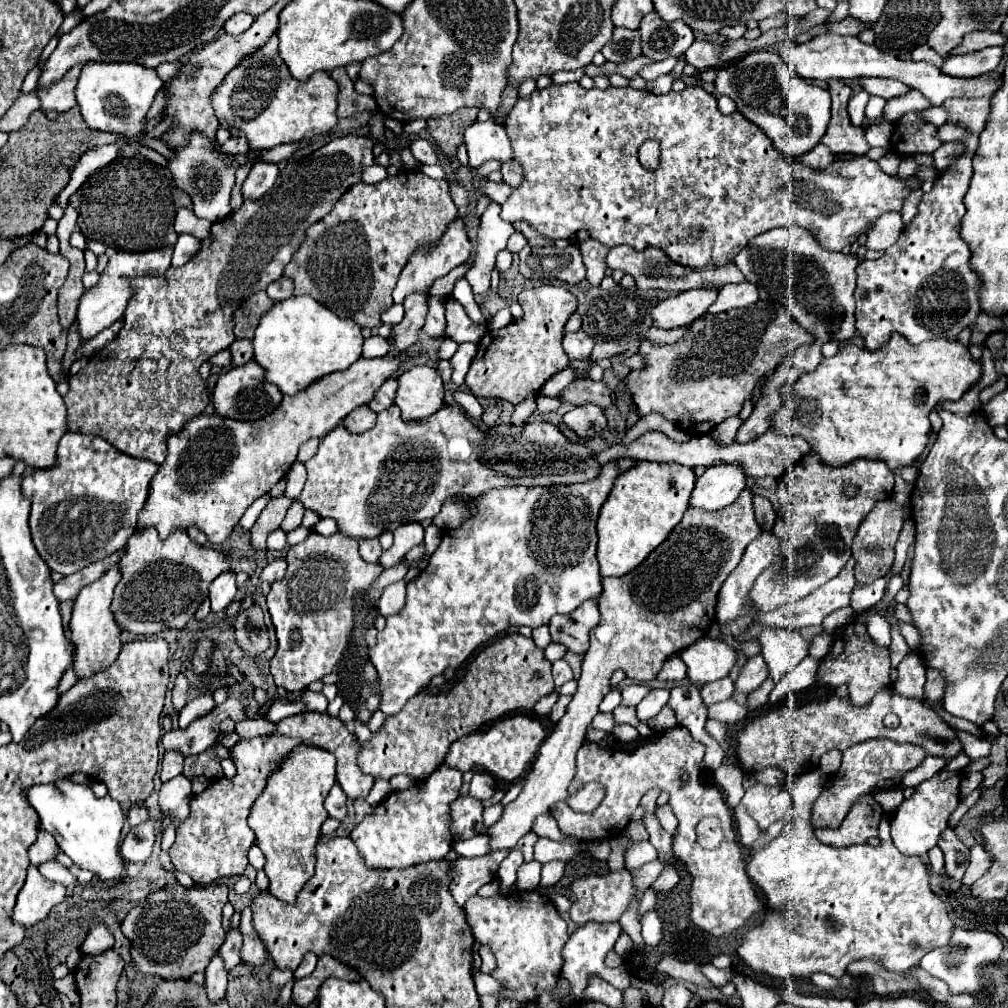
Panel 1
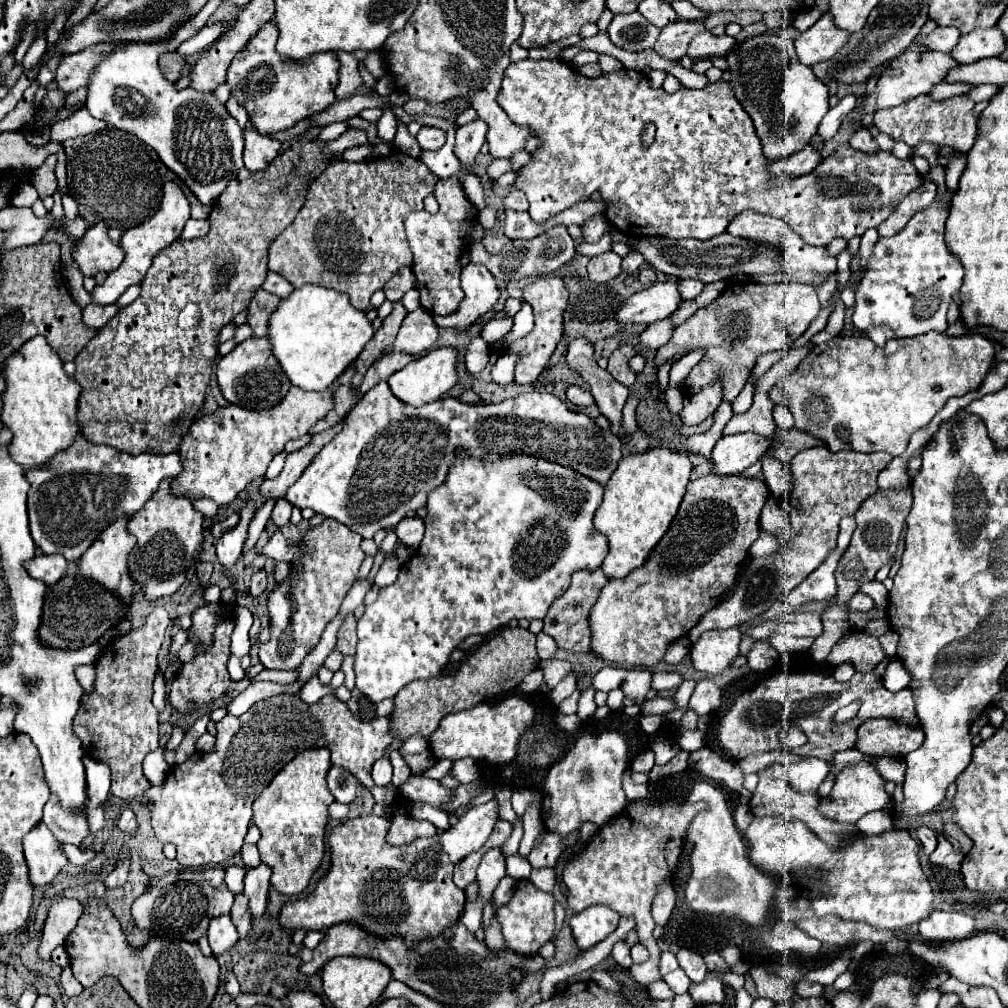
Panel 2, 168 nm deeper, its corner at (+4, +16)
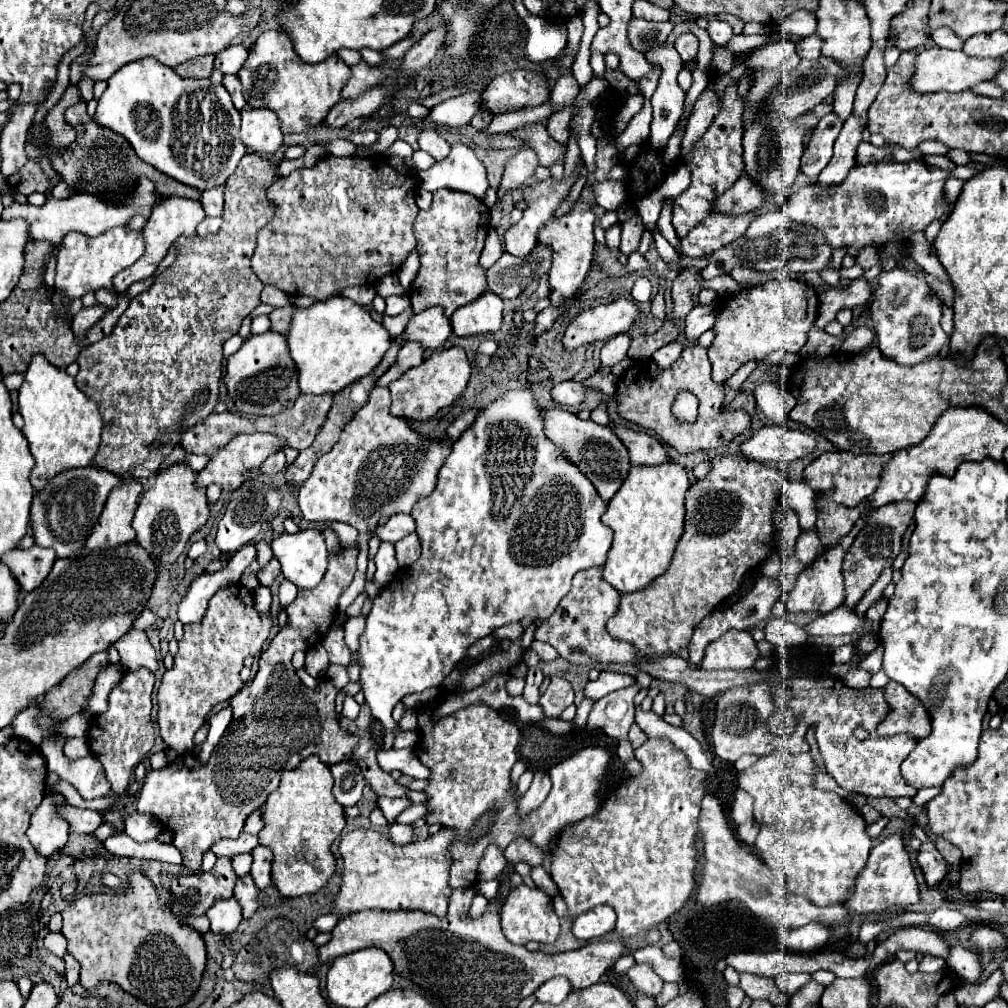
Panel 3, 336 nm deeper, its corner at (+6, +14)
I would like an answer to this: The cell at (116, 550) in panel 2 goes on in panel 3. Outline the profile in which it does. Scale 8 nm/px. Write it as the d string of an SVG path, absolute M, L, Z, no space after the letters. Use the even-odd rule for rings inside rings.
M128 478L124 486L118 486L112 490L100 514L100 520L96 522L86 542L88 550L110 550L110 548L134 542L136 534L130 522L132 522L140 492L142 492L142 484L132 478Z

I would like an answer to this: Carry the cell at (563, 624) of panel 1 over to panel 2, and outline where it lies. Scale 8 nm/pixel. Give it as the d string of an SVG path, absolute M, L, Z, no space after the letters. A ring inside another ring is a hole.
M600 568L592 570L592 572L590 570L580 570L580 572L572 574L570 588L566 590L566 594L562 598L558 598L550 606L548 614L544 616L542 632L552 636L556 640L558 648L574 652L574 654L588 654L588 652L592 652L588 616L590 616L590 610L592 610L592 606L596 604L596 600L600 596L600 590L606 586L606 582L608 582L608 576Z

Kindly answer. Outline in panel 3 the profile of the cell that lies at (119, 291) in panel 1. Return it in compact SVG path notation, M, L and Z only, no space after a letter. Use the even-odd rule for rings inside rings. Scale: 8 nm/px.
M170 196L170 198L164 198L162 202L158 202L154 208L152 208L152 214L146 222L146 226L142 228L142 238L144 238L144 254L132 264L128 266L126 270L122 270L120 274L116 274L114 278L114 290L116 294L124 294L128 290L130 284L138 282L138 280L146 280L152 276L152 272L156 270L156 266L162 262L162 258L166 256L168 248L172 246L172 242L178 238L178 236L194 236L196 234L196 226L198 222L202 222L206 218L204 210L202 210L202 204L196 202L196 200L190 200L190 198L180 198L180 196Z

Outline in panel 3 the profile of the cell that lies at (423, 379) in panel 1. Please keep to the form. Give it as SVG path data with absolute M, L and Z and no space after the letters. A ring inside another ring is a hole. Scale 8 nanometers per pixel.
M454 346L448 350L436 350L420 366L410 368L398 380L388 384L392 394L392 408L390 408L392 414L406 416L408 420L428 420L436 416L440 408L450 406L464 392L470 372L472 372L472 366L466 358L464 348Z

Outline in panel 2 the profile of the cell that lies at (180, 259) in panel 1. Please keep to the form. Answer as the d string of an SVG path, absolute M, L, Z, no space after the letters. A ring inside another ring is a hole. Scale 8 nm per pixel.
M190 220L182 232L182 238L198 238L204 236L208 230L210 222L208 220Z

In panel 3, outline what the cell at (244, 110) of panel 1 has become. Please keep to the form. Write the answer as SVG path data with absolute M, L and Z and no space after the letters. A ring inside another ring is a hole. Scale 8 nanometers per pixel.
M266 30L248 50L248 60L240 68L238 78L246 102L252 108L272 110L280 120L282 132L288 134L306 132L310 126L324 122L330 108L342 100L340 90L350 78L350 68L336 54L318 64L304 64L282 30Z

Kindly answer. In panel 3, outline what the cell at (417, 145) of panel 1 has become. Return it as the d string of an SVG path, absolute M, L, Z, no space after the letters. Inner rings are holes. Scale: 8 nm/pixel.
M422 130L418 136L418 144L420 144L420 150L428 152L434 160L442 160L450 152L450 144L434 130Z

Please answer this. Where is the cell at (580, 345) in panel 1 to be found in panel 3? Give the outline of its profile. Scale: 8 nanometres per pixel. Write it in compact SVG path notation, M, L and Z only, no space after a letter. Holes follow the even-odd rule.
M614 424L610 426L614 430L614 434L624 442L624 446L628 448L630 454L630 462L632 464L662 464L668 460L662 444L658 442L658 438L646 434L646 432L636 432L630 430L622 424Z

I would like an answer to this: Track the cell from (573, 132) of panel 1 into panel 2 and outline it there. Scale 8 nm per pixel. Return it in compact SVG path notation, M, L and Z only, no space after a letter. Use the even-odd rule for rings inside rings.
M520 60L520 62L512 62L506 70L504 70L504 80L502 80L502 86L500 86L500 92L498 92L498 98L496 102L500 104L500 108L508 114L508 118L518 124L518 126L528 126L536 132L536 136L542 140L542 146L532 154L532 160L530 164L524 166L522 174L518 176L518 180L514 182L514 188L522 190L528 198L528 214L532 218L532 222L536 224L544 224L546 220L550 220L552 216L560 214L562 210L570 208L572 204L580 202L580 200L586 200L590 198L592 192L600 192L602 194L602 200L606 204L606 218L608 222L622 234L626 236L632 236L634 234L642 234L642 236L670 236L670 238L696 238L696 240L708 240L708 238L714 238L718 234L722 234L726 230L726 224L730 224L734 212L742 212L746 208L752 208L756 212L766 212L770 216L778 216L780 220L784 220L796 234L802 236L802 240L806 240L806 244L812 244L812 246L826 246L830 244L834 238L844 238L844 240L850 240L854 236L862 236L868 228L878 228L894 210L896 206L912 192L916 190L924 178L922 174L914 168L912 160L900 160L896 158L894 154L890 152L876 152L874 156L866 156L864 152L854 150L851 146L840 146L838 151L836 150L830 156L825 158L822 163L818 164L816 168L810 174L804 176L804 178L798 178L798 180L792 180L788 182L784 188L770 188L766 184L766 166L768 166L768 160L766 156L762 156L762 146L760 146L760 140L754 132L754 124L750 120L750 116L744 112L744 108L740 106L740 102L736 100L734 96L734 90L730 86L730 82L716 82L716 84L708 84L706 88L702 90L688 90L688 88L680 88L678 92L674 94L666 94L660 90L654 90L650 88L648 84L648 78L642 74L642 72L636 72L636 70L618 70L618 72L610 72L610 74L600 74L598 78L586 78L582 76L580 72L576 72L574 68L570 68L566 62L562 60ZM648 124L654 124L656 126L656 138L650 146L644 146L642 144L642 138L640 134L644 132L644 128Z

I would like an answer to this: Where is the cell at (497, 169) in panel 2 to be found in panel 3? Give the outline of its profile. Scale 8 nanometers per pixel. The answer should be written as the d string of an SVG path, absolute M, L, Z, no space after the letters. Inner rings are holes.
M522 148L518 154L510 156L504 164L500 192L508 192L512 188L524 186L530 180L530 176L534 174L536 166L538 166L538 158L530 148Z

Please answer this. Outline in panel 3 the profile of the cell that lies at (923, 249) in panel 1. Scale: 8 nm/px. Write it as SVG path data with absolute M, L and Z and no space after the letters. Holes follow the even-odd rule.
M902 266L884 270L878 276L878 284L872 290L870 302L870 320L880 352L904 366L914 366L926 358L936 356L948 342L948 336L940 326L942 306L942 300L918 272L906 270Z

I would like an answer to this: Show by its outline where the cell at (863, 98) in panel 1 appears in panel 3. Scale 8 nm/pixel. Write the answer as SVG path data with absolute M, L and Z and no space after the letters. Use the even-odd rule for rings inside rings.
M830 112L824 118L820 118L816 128L812 130L812 138L810 138L810 142L804 150L804 156L802 156L802 172L810 180L816 180L818 174L830 162L832 144L838 138L840 128L842 128L840 118L836 118L836 112Z

